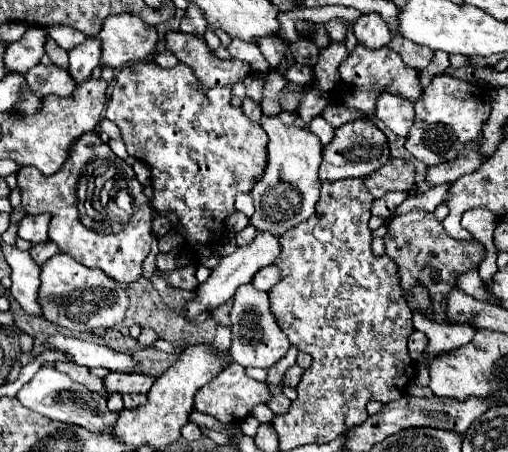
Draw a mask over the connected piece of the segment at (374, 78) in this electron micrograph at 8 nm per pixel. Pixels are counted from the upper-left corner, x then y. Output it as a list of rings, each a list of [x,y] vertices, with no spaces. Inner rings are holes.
[[[356,45],[356,49],[348,55],[348,59],[340,65],[340,77],[342,77],[342,85],[348,87],[348,91],[334,93],[334,97],[352,109],[366,113],[368,117],[374,115],[376,97],[384,89],[392,91],[394,95],[402,95],[406,99],[412,99],[412,101],[420,99],[420,95],[422,95],[418,71],[404,67],[404,61],[398,57],[398,53],[394,53],[388,47],[382,47],[380,51],[364,51],[364,47]]]

